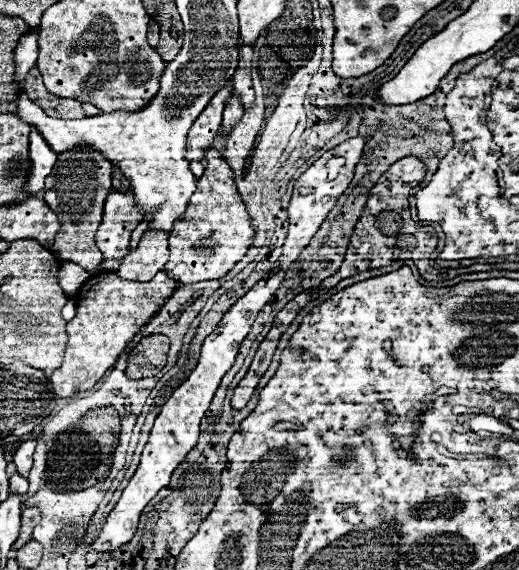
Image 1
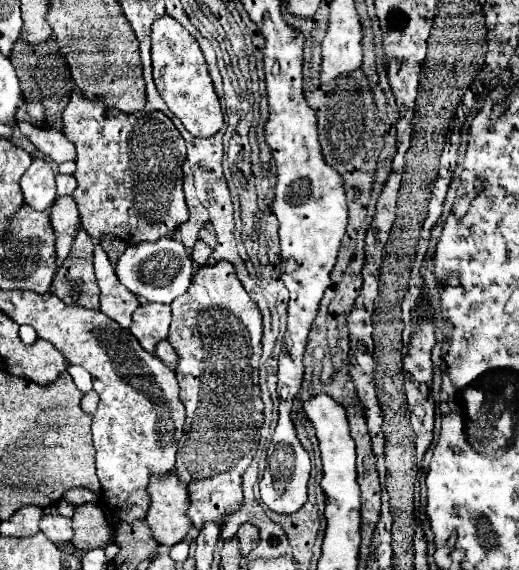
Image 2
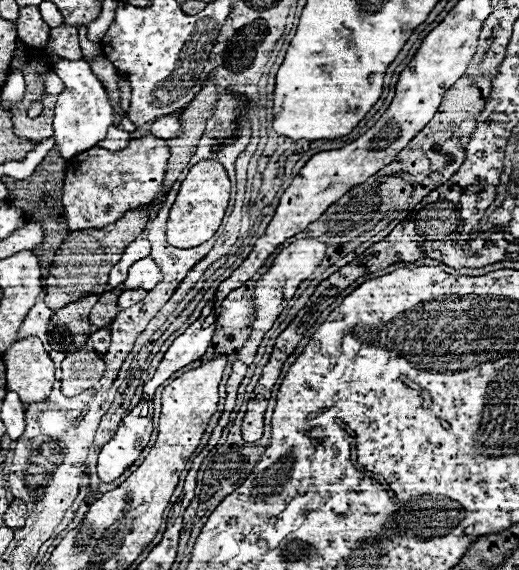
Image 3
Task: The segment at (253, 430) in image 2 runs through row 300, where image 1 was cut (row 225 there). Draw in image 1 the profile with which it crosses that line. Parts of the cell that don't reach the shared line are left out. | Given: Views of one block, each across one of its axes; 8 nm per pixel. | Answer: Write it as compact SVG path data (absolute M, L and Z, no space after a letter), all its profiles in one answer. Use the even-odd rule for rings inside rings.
M210 148L206 154L204 174L196 180L196 192L188 200L184 218L176 220L170 232L170 260L166 262L164 272L182 284L218 280L244 258L254 242L254 236L256 230L242 202L242 196L236 190L230 164L218 150Z

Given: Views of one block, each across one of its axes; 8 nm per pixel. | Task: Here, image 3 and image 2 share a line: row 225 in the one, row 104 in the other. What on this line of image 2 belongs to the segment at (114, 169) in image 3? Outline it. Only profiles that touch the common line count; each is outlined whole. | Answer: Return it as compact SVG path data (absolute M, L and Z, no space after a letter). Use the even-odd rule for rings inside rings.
M74 88L70 96L62 124L64 136L74 142L78 152L74 172L78 188L72 198L78 204L82 226L94 243L100 310L122 328L130 328L132 314L140 304L138 298L116 280L112 263L101 246L101 236L112 234L126 244L138 244L172 236L174 230L188 220L188 206L182 192L182 164L186 160L184 138L164 112L152 116L146 112L126 114L108 108L100 96L84 96L78 88Z

